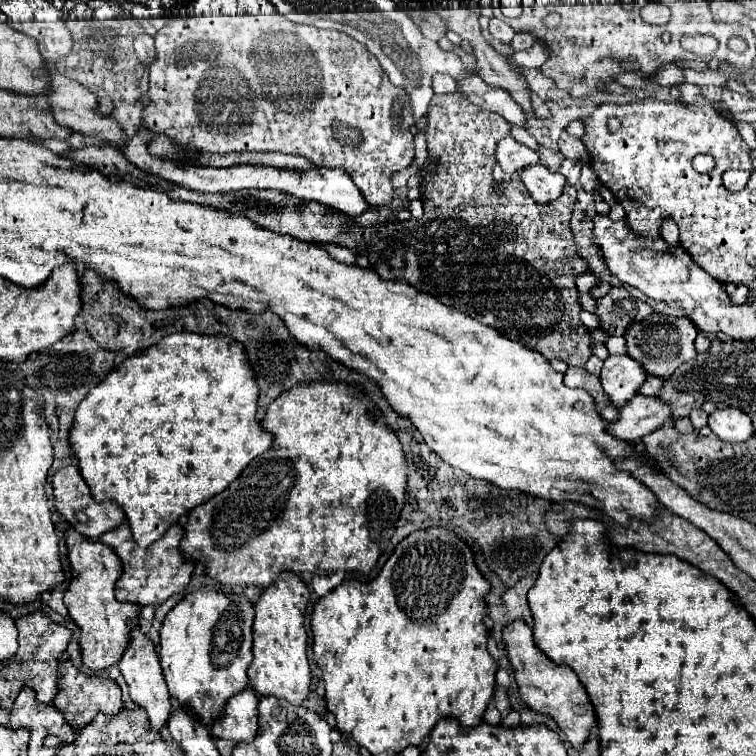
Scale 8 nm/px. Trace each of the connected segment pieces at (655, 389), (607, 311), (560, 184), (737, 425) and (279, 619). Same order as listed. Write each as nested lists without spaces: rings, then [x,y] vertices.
[[[647,376],[645,384],[641,386],[641,392],[639,394],[645,394],[645,396],[655,396],[659,394],[659,390],[663,388],[663,380],[661,378],[655,378],[655,376]]]
[[[613,288],[607,296],[597,300],[597,306],[597,314],[603,320],[601,328],[609,330],[613,336],[625,336],[633,322],[641,322],[655,314],[647,302],[633,298],[625,288]]]
[[[541,164],[527,166],[521,172],[521,182],[527,186],[531,196],[541,204],[549,204],[549,202],[557,200],[567,186],[565,176],[561,176],[557,172],[551,172]]]
[[[733,408],[715,410],[709,416],[709,428],[725,442],[745,442],[753,434],[749,416]]]
[[[293,572],[277,576],[273,586],[265,588],[255,604],[253,624],[253,662],[247,670],[249,680],[259,696],[277,696],[293,706],[299,706],[311,686],[311,670],[307,660],[307,630],[305,610],[309,602],[307,584]]]

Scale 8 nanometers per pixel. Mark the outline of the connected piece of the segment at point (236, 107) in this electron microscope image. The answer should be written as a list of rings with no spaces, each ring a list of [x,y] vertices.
[[[271,10],[265,14],[253,14],[253,16],[223,16],[219,20],[227,20],[227,38],[161,38],[161,30],[155,36],[155,48],[157,48],[157,60],[149,66],[149,104],[143,110],[143,122],[155,132],[167,132],[177,144],[181,146],[195,146],[197,150],[203,152],[283,152],[283,154],[295,154],[295,156],[305,156],[313,160],[317,166],[327,166],[327,168],[343,168],[349,172],[357,188],[363,192],[367,202],[371,206],[377,204],[389,204],[393,196],[393,184],[391,184],[391,174],[397,170],[403,170],[411,164],[415,158],[413,150],[413,134],[409,132],[409,126],[413,124],[411,120],[411,108],[409,104],[403,110],[403,130],[395,132],[393,122],[391,122],[391,102],[395,98],[403,98],[409,102],[405,90],[399,86],[391,84],[387,74],[381,70],[381,64],[377,58],[373,58],[367,50],[365,44],[357,42],[355,38],[337,32],[337,30],[321,30],[315,26],[307,24],[295,24],[287,18],[283,18],[279,12]]]

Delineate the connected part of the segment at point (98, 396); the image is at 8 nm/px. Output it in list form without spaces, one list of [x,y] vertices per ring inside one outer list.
[[[175,332],[175,334],[165,336],[159,344],[149,346],[149,348],[145,348],[145,350],[129,356],[125,362],[117,364],[115,370],[109,374],[109,378],[105,378],[99,386],[95,386],[87,394],[87,398],[77,408],[69,440],[71,440],[71,446],[73,446],[75,454],[77,454],[77,458],[79,458],[81,476],[89,484],[91,494],[95,496],[95,500],[99,500],[99,502],[103,502],[103,500],[115,500],[123,508],[123,512],[127,516],[129,528],[133,532],[133,540],[141,548],[147,548],[149,544],[157,542],[167,532],[167,528],[173,522],[177,522],[183,514],[187,514],[189,510],[193,510],[199,504],[205,504],[215,494],[223,492],[243,472],[243,468],[255,456],[263,454],[273,444],[273,434],[265,432],[265,428],[257,420],[257,408],[259,408],[257,400],[259,400],[259,386],[257,386],[253,368],[249,366],[249,358],[247,358],[247,352],[241,346],[241,342],[231,340],[225,334],[205,336],[205,334],[195,334],[195,332]]]

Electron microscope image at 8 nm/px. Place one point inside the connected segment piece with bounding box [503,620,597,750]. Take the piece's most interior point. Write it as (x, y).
(549, 688)

